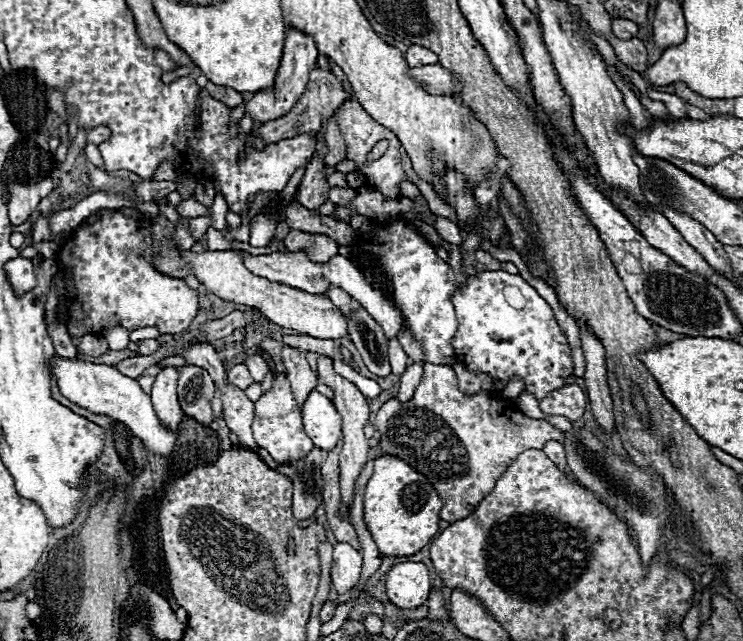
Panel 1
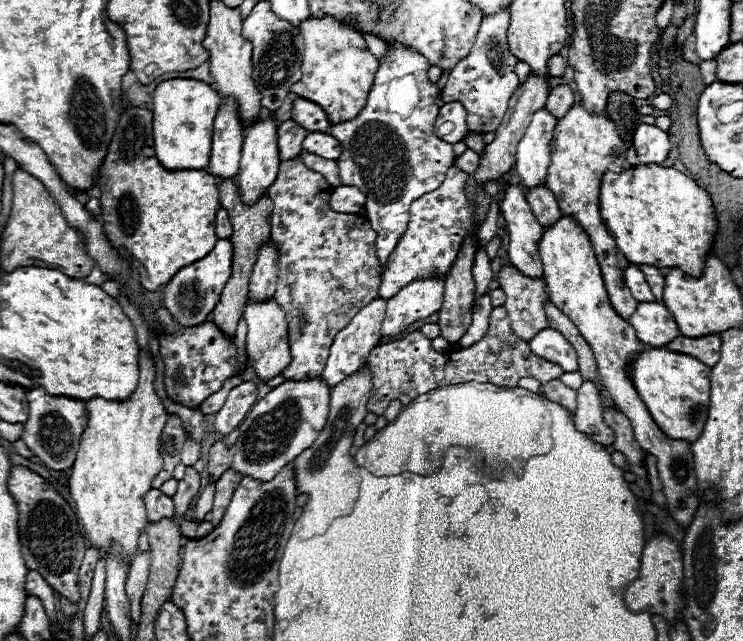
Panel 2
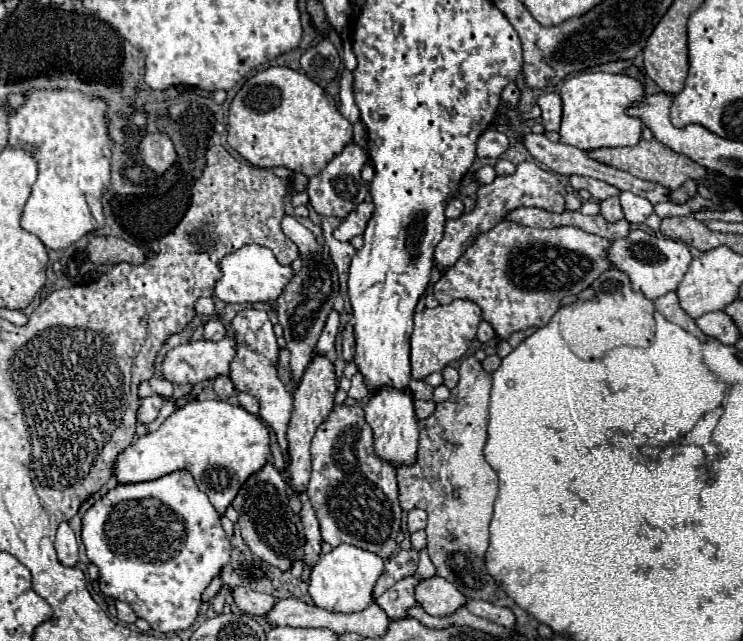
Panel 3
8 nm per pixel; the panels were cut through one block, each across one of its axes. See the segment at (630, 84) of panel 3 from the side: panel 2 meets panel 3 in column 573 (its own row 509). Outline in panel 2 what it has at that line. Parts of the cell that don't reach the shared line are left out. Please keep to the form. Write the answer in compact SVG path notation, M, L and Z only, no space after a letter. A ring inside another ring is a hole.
M140 350L138 368L138 384L128 400L92 398L84 402L88 422L72 466L70 494L76 502L76 514L88 544L96 544L102 556L114 538L122 546L124 554L132 558L138 548L140 530L148 524L144 496L152 488L150 484L154 476L164 466L158 448L160 430L164 430L168 412L154 390L156 358L150 352Z

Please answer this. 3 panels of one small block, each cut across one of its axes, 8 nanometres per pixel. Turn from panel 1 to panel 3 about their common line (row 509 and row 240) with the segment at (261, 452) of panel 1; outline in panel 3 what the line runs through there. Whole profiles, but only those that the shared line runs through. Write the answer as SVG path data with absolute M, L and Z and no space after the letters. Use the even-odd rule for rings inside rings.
M284 216L282 230L298 246L300 260L302 260L302 268L294 274L294 278L286 284L284 292L276 300L278 324L284 328L284 340L290 350L290 356L292 356L290 358L292 382L298 382L312 360L316 340L326 324L326 318L334 304L334 298L338 296L338 274L336 274L336 266L332 264L332 258L326 252L326 248L294 216Z

